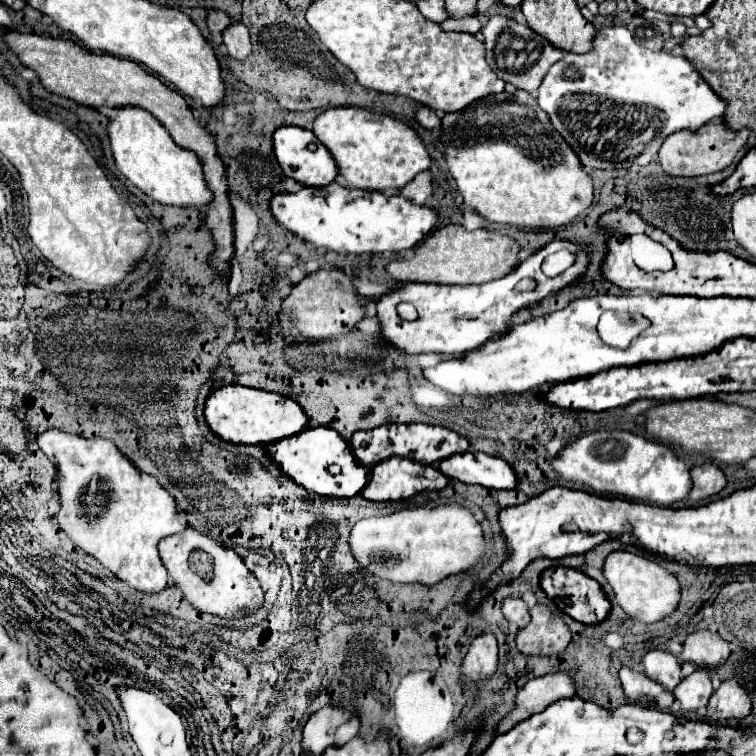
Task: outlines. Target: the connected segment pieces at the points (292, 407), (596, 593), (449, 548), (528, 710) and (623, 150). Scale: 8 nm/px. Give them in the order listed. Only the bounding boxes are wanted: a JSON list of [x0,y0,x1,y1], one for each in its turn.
[[205,385,309,445],[541,567,611,625],[349,503,485,585],[499,673,575,733],[537,27,727,171]]

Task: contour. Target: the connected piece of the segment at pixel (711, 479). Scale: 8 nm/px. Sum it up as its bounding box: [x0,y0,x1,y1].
[689,463,727,501]

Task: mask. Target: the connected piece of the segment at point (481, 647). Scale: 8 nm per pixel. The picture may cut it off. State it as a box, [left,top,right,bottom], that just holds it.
[461,631,497,685]

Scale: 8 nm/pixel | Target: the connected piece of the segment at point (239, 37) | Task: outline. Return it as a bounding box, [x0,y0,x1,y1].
[223,21,251,61]

